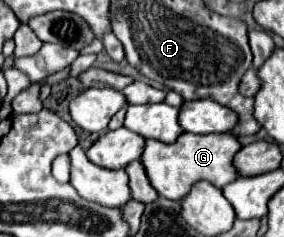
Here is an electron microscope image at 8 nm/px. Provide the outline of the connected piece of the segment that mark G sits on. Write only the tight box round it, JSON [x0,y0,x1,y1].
[141,133,241,201]

